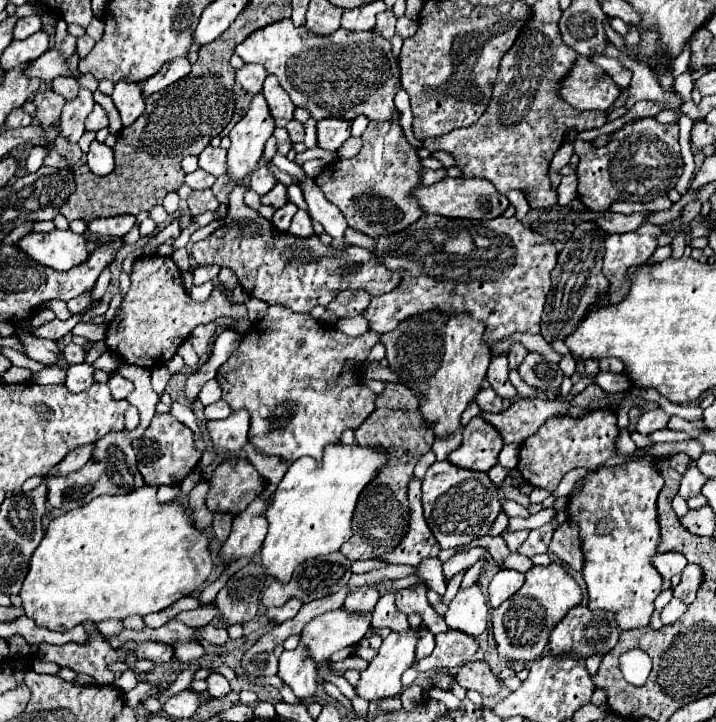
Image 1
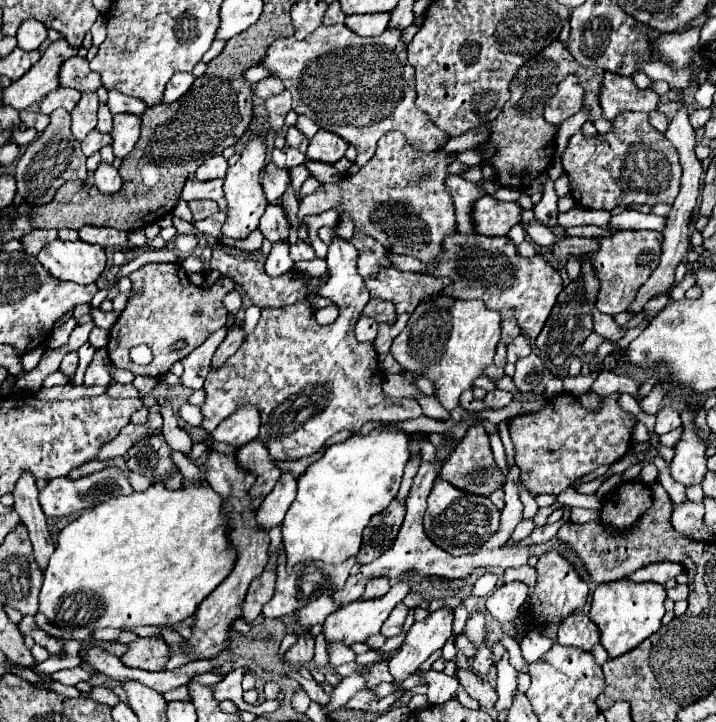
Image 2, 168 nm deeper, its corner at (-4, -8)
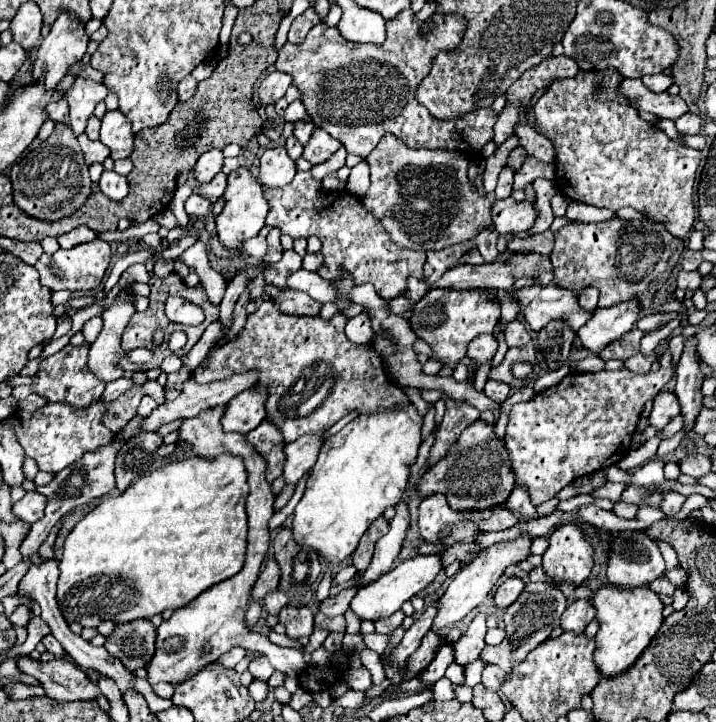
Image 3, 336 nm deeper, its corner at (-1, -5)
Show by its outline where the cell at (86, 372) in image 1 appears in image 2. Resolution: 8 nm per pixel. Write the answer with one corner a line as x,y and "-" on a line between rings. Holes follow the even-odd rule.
100,348
96,350
86,374
84,374
84,384
86,386
108,386
112,382
112,376
110,376
110,370
108,370
108,356
106,356
106,348

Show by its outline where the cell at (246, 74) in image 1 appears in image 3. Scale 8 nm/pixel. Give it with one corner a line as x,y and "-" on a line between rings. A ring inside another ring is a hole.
273,71
271,75
267,75
259,85
259,101
261,101
261,105
277,103
285,95
289,85
291,85
291,77
287,73

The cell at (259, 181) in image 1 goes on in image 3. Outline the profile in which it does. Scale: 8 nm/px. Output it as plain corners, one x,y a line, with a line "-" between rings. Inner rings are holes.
285,147
267,149
261,157
259,181
265,187
285,187
295,177
295,163
289,159

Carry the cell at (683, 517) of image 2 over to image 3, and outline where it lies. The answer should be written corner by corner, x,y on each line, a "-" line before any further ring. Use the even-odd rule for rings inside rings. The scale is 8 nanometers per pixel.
669,491
669,493
665,493
665,497
663,497
661,509
665,511
665,515
675,517
675,515
679,513
679,509
683,507
683,503
685,503
685,501
687,501
687,497
685,497
685,495
679,495
679,493

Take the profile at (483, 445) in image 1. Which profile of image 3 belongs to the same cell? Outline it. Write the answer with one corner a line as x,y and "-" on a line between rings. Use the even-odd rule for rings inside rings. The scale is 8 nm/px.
479,419
459,435
459,441
451,445
449,453
433,465
433,469
423,473
419,481
419,495
427,497
431,493
443,493
453,509
487,509
497,503
505,503
513,487
513,471
507,449
495,437
493,427

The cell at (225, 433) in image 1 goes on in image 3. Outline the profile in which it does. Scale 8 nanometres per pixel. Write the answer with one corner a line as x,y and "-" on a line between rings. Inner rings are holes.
243,391
233,397
223,411
221,425
225,433
249,433
265,419
265,391

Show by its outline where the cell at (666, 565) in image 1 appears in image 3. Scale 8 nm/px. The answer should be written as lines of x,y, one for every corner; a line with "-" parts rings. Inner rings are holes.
621,531
609,551
607,581
619,587
643,587
661,577
665,559
643,531

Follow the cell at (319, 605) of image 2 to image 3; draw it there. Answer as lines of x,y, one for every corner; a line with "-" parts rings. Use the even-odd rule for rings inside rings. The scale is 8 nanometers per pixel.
345,589
341,591
339,595
335,597
327,597
321,601
319,605
319,611
325,615
325,617
335,617
335,615
343,615
349,607
349,601
353,599
353,593
357,593
357,589

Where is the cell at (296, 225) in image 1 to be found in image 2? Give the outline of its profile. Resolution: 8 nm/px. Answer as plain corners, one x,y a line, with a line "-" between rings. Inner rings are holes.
298,240
296,244
290,246
290,258
294,262
298,262
298,260
312,260
314,258
314,248
310,244

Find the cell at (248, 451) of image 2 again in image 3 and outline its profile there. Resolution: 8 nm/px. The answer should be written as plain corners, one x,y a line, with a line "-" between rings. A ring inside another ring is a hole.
263,421
257,429
249,431
245,435
245,439
267,461
267,471
265,471
267,483
273,483
277,477
281,477
285,453
283,453
283,441
281,441
281,435
277,433
277,429
273,429
273,425
269,425
269,421

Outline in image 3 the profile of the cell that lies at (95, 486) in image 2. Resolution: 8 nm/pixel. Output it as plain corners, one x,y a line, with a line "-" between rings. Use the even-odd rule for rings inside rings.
27,491
21,501
13,505
13,513
17,513
23,521
35,523
43,517
43,511
47,507
47,497
37,491

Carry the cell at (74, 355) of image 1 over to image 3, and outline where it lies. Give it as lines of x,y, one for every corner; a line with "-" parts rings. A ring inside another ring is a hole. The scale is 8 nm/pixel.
85,343
83,347
73,347
73,345
65,345
59,353
43,359
41,369
37,373
37,383
35,385
19,385
13,389
13,397
17,401
27,399
31,393
39,393
43,397
47,397
49,401
67,401
73,407
85,407
89,403
93,403
95,399
101,397
105,383
99,381
97,377
93,377
93,373
89,373
87,369
87,351
89,351
89,343

